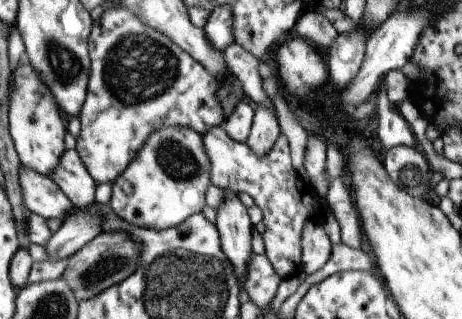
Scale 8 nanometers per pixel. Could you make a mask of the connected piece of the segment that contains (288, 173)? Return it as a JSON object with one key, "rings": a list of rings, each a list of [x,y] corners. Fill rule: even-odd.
{"rings":[[[221,125],[207,128],[202,136],[202,144],[204,154],[210,163],[209,166],[209,184],[222,190],[230,189],[236,194],[246,192],[252,198],[254,204],[258,206],[262,214],[262,224],[264,224],[264,232],[261,234],[263,240],[263,255],[269,260],[271,268],[279,276],[280,279],[286,278],[301,270],[301,246],[300,237],[303,224],[306,221],[318,222],[320,218],[321,204],[320,196],[312,189],[311,184],[307,180],[302,180],[296,171],[292,168],[289,158],[289,148],[285,136],[279,134],[274,141],[272,148],[263,156],[258,157],[253,153],[248,145],[232,140],[222,128]]]}

